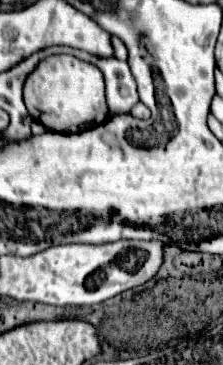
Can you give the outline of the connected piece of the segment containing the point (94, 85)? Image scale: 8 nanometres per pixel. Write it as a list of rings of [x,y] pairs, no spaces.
[[[55,54],[41,60],[25,78],[23,100],[33,120],[55,132],[81,132],[93,128],[103,124],[109,112],[101,70],[71,54]]]

